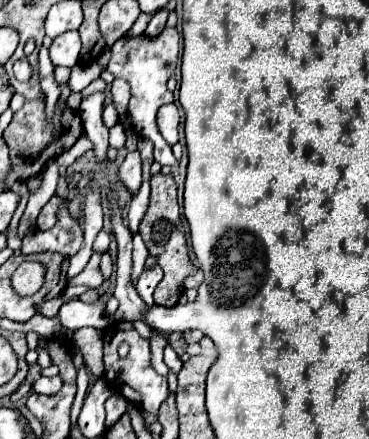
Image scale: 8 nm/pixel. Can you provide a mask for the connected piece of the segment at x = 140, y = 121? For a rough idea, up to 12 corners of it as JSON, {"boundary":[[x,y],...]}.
{"boundary":[[178,31],[122,37],[108,71],[132,87],[136,135],[154,143],[154,161],[174,167],[156,111],[174,97],[166,81],[180,55]]}

